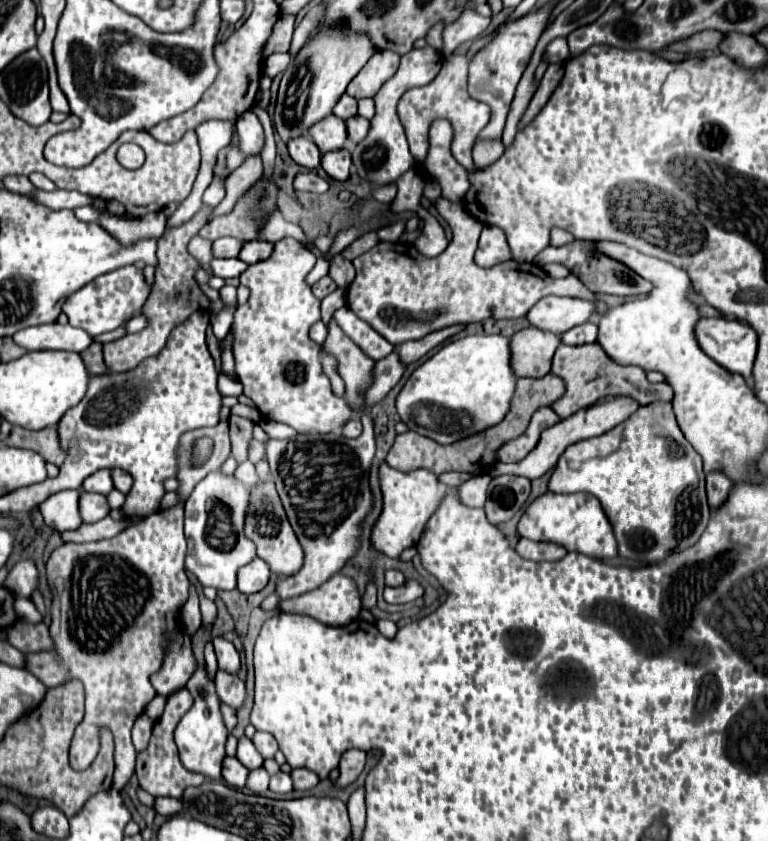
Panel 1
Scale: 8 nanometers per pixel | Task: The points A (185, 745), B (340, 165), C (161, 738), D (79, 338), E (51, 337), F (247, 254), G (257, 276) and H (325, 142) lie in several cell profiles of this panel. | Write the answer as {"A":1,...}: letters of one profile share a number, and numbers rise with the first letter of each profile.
{"A":1,"B":2,"C":3,"D":4,"E":4,"F":5,"G":6,"H":7}

